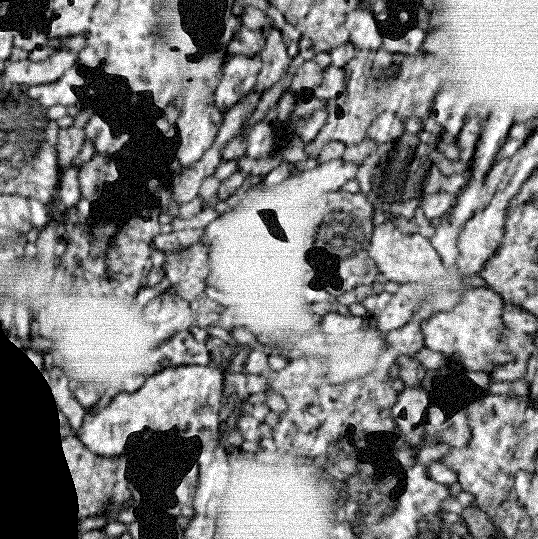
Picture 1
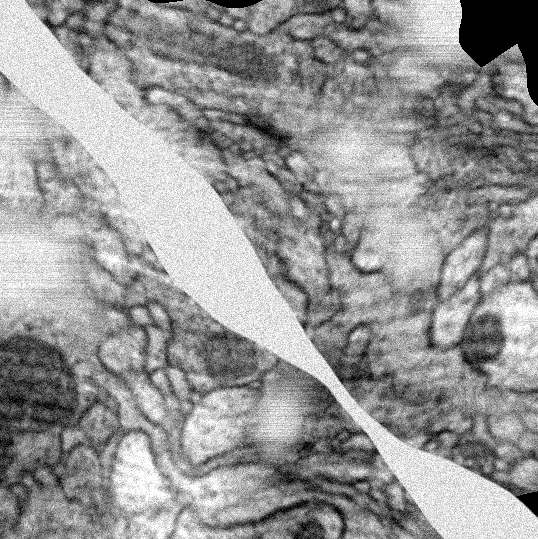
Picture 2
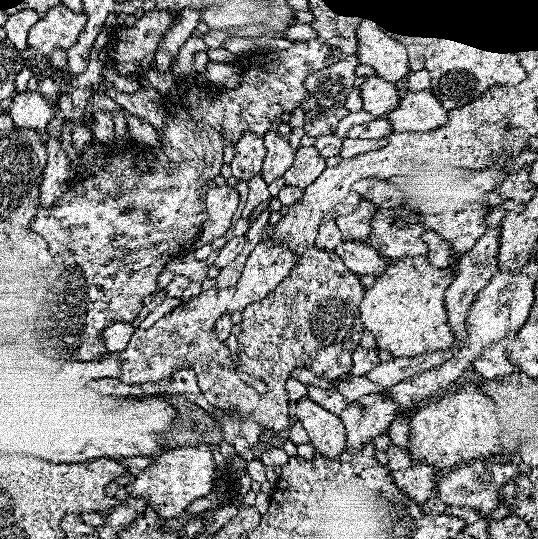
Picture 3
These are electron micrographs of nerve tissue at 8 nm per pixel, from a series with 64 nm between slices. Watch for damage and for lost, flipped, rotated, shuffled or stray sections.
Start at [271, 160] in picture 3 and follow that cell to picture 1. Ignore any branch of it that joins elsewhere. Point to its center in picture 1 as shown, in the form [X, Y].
[275, 57]

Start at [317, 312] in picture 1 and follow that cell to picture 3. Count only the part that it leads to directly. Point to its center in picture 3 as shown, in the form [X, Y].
[333, 401]

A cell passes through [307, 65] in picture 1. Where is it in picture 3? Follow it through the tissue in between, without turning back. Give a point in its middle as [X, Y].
[330, 147]

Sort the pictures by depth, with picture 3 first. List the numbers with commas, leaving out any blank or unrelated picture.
3, 2, 1

